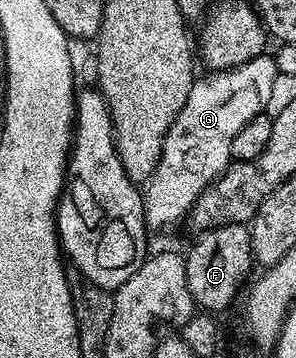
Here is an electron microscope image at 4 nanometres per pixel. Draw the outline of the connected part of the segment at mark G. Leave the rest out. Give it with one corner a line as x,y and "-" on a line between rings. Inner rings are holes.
268,52
259,54
255,59
245,61
236,69
219,69
210,72
209,77
198,76
187,95
187,103
183,103
183,111
175,115
175,123
167,131
167,139
163,143
163,151
159,155
159,163
155,171
143,185
143,200
145,202
146,230
169,229
177,220
188,218
193,204
203,195
203,191
224,173
231,163
231,142
256,117
262,116
273,97
273,88
279,82
276,56
-
237,85
245,92
245,97
237,97

